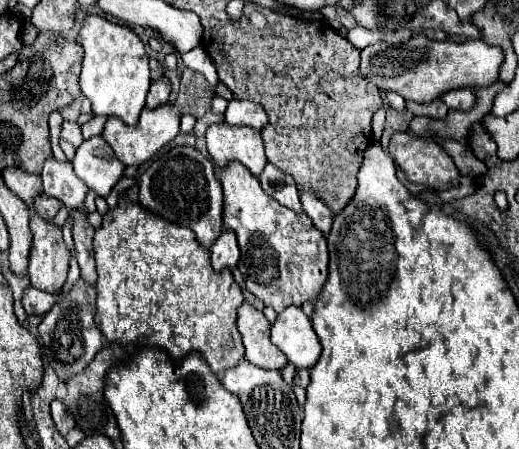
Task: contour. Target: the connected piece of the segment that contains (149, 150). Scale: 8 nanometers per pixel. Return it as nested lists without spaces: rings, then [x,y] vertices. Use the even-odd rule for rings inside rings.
[[[171,105],[159,107],[155,111],[143,109],[143,115],[139,119],[141,119],[139,127],[127,127],[125,123],[119,123],[119,119],[107,119],[105,129],[101,133],[101,137],[111,145],[111,149],[115,151],[117,159],[123,165],[137,165],[139,167],[143,163],[147,163],[163,145],[173,141],[173,137],[179,133],[179,111],[173,109]]]

